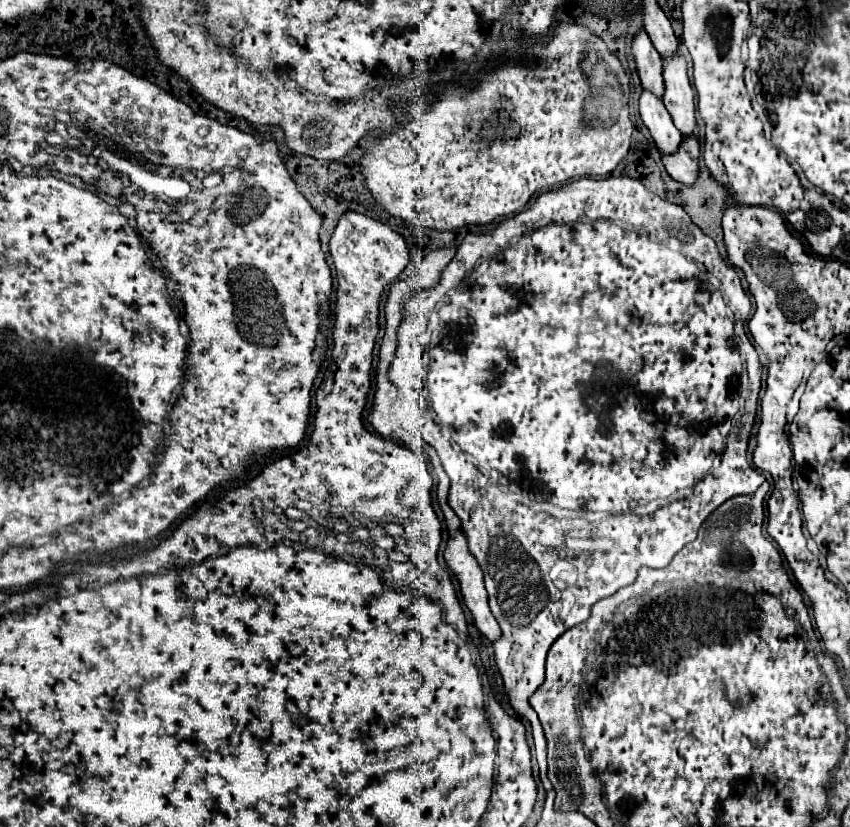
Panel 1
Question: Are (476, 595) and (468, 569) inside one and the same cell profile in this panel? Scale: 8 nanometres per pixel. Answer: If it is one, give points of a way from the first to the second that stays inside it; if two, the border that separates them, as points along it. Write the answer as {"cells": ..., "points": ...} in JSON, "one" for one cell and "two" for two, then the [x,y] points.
{"cells":"one","points":[[475,572]]}

